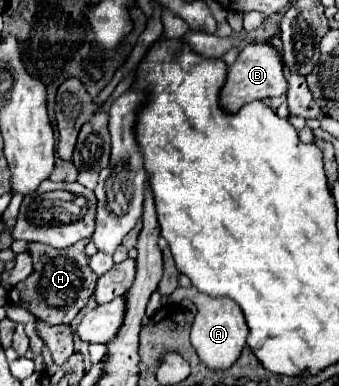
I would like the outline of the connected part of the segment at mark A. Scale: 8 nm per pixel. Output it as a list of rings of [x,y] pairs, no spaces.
[[[192,285],[186,288],[178,287],[171,294],[171,298],[175,303],[189,299],[197,305],[197,315],[191,327],[191,343],[199,359],[211,369],[229,369],[241,355],[241,349],[249,335],[249,329],[245,325],[239,305],[229,297],[209,297],[205,293],[199,293]]]

